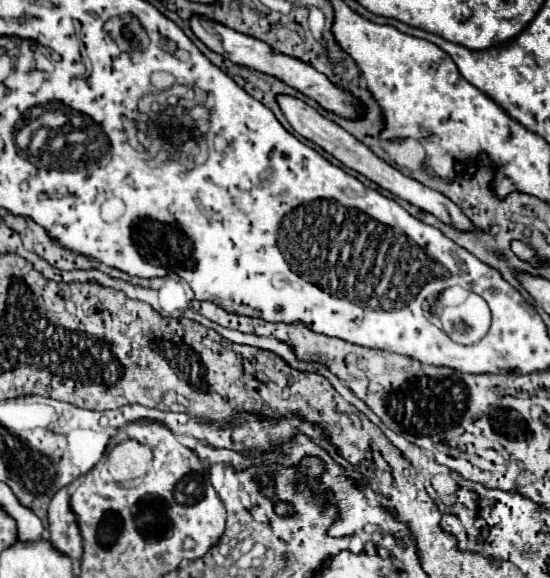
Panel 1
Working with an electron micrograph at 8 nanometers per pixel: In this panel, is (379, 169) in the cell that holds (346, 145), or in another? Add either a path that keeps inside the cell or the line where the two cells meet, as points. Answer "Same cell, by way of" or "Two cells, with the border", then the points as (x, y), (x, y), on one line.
Same cell, by way of (364, 153)

